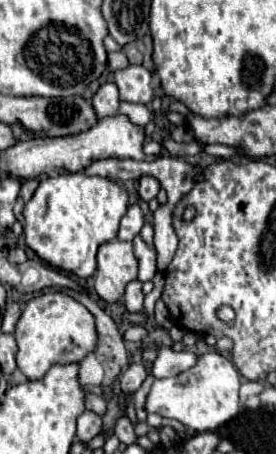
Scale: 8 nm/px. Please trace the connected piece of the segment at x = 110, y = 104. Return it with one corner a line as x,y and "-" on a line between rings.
106,82
98,88
98,92
92,96
92,106
96,108
98,118
106,118
106,116
116,116
118,114
118,88
114,82

